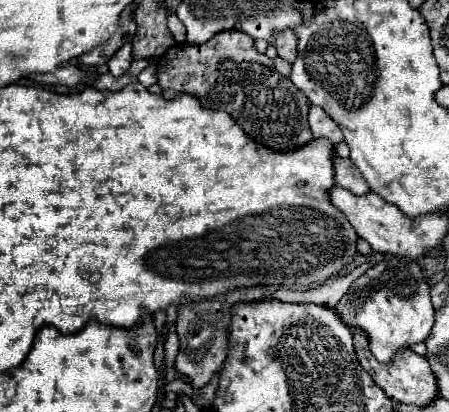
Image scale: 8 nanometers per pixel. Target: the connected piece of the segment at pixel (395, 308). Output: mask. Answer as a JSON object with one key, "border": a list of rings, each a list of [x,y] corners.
{"border":[[[391,257],[365,271],[341,297],[335,311],[345,325],[359,329],[367,335],[371,353],[383,363],[393,361],[399,349],[411,349],[413,345],[427,339],[433,327],[433,305],[429,297],[429,285],[423,279],[417,263],[399,261]]]}

